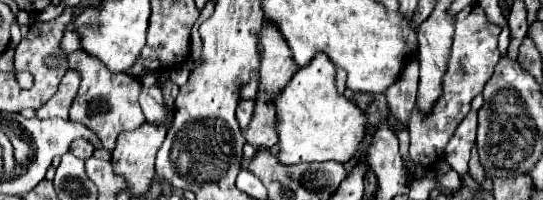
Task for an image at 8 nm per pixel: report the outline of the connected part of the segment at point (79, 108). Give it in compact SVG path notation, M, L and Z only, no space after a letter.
M82 49L68 55L70 69L78 69L82 75L80 91L74 99L74 105L70 107L70 121L78 121L78 123L90 127L100 137L102 147L106 151L112 151L116 145L116 137L122 131L134 131L146 121L142 115L142 109L140 109L140 103L138 103L142 85L138 79L132 79L124 73L114 75L114 73L106 71L106 67L100 63L90 67L90 59L94 59L94 57L86 55L86 51L82 51Z

